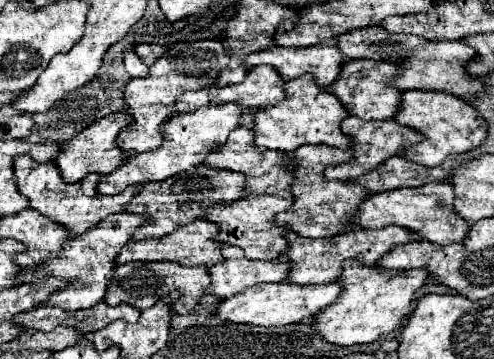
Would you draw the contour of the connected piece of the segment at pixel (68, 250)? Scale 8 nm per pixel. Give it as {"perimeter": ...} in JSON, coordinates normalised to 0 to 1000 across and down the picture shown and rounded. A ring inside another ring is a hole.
{"perimeter":[[[227,596],[215,613],[206,613],[194,635],[170,646],[166,657],[154,657],[138,669],[126,691],[126,702],[113,719],[101,719],[93,735],[81,741],[81,752],[45,752],[45,780],[61,786],[65,774],[89,774],[89,769],[121,769],[130,780],[146,780],[146,791],[130,808],[117,808],[101,825],[101,847],[121,852],[130,864],[162,864],[162,858],[186,858],[198,841],[206,841],[215,819],[215,797],[223,791],[219,758],[227,752],[227,772],[235,747],[235,713],[239,696],[255,674],[263,674],[271,641],[279,630],[291,630],[296,607],[279,607],[279,596]],[[223,747],[223,752],[219,752]]]}

